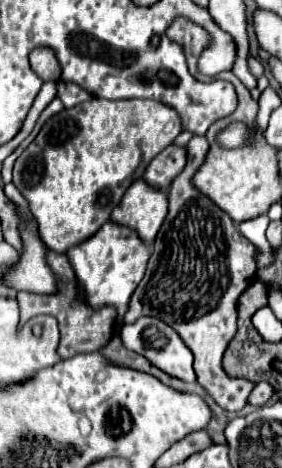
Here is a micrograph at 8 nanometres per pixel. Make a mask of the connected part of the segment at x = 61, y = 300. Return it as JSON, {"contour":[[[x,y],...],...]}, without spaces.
{"contour":[[[50,253],[52,259],[52,271],[58,279],[58,293],[54,297],[50,295],[34,295],[34,293],[18,293],[18,303],[20,303],[20,313],[22,315],[40,315],[40,313],[48,313],[54,315],[58,319],[60,325],[60,347],[58,353],[66,359],[66,357],[74,357],[78,353],[94,353],[100,351],[102,345],[108,345],[110,337],[112,337],[112,327],[114,327],[114,307],[106,305],[102,309],[90,309],[84,301],[84,297],[78,291],[78,283],[76,283],[76,275],[74,269],[68,261],[66,255],[58,255],[58,253]]]}

